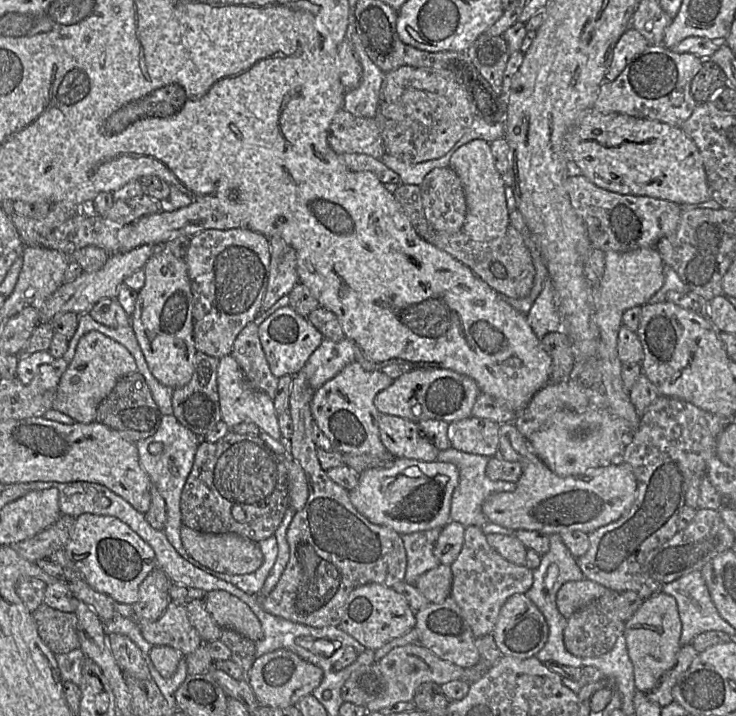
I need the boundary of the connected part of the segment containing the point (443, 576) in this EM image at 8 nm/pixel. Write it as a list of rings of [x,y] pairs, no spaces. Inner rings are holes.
[[[440,564],[422,574],[414,584],[430,603],[442,603],[451,596],[452,570],[449,565]]]

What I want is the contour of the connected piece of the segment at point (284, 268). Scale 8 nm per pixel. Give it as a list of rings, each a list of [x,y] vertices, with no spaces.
[[[282,238],[269,239],[270,273],[267,292],[262,302],[262,310],[271,308],[280,298],[287,296],[299,282],[297,255],[293,247]]]

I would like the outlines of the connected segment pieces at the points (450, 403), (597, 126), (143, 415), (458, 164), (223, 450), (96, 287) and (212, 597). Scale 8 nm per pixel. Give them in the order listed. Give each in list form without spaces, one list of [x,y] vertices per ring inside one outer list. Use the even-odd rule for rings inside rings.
[[[423,366],[394,379],[388,388],[376,395],[374,405],[381,414],[414,422],[440,420],[450,423],[471,417],[472,408],[480,394],[477,383],[471,377],[445,368]]]
[[[593,109],[568,133],[567,149],[577,171],[608,191],[649,196],[678,204],[697,204],[711,199],[699,150],[680,127]]]
[[[138,372],[118,380],[110,393],[99,403],[95,421],[117,430],[131,442],[146,439],[158,430],[163,413],[156,403],[145,378]]]
[[[475,139],[457,148],[451,155],[449,167],[459,176],[466,199],[463,231],[476,241],[489,241],[503,235],[510,225],[505,188],[501,173],[496,169],[490,143]]]
[[[230,431],[216,442],[201,440],[181,493],[182,525],[206,533],[235,533],[257,543],[274,535],[290,506],[286,460],[287,457],[273,451],[258,435]],[[234,506],[241,506],[245,511],[244,522],[233,518]]]
[[[145,244],[125,253],[110,254],[106,264],[93,272],[84,271],[72,282],[64,283],[41,307],[41,321],[49,323],[58,313],[87,314],[102,299],[116,298],[118,287],[136,271],[143,270],[146,262],[160,246]]]
[[[223,591],[205,592],[202,598],[207,611],[222,629],[231,629],[256,642],[262,640],[262,625],[251,608],[236,596]]]

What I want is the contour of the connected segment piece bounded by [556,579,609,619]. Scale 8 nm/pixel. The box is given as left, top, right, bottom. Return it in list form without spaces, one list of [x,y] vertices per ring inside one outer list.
[[[591,580],[569,581],[558,590],[556,605],[559,612],[568,619],[585,605],[605,595],[607,591],[609,589]]]

